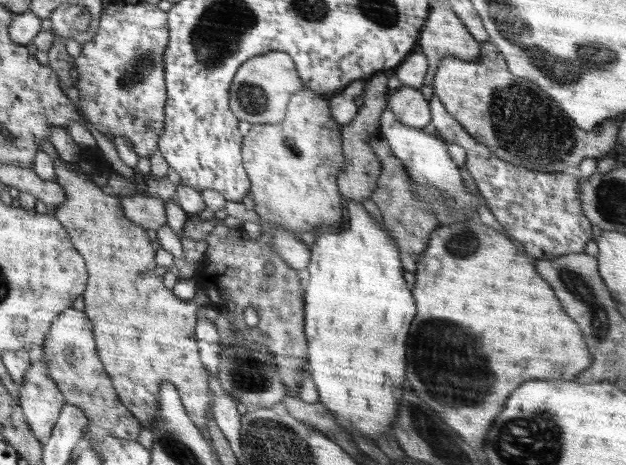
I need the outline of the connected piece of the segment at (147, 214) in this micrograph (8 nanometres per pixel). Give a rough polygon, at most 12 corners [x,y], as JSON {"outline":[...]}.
{"outline":[[119,196],[124,215],[141,228],[166,224],[165,201]]}

